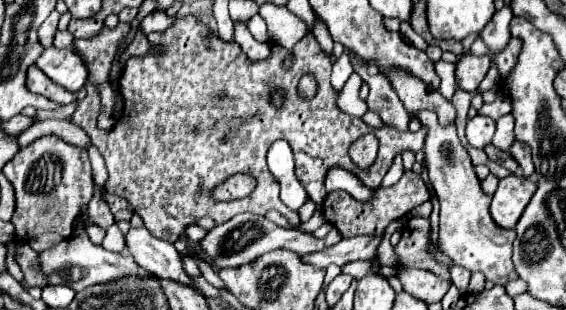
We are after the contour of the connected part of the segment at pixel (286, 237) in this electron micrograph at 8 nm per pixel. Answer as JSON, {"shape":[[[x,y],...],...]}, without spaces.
{"shape":[[[242,213],[222,225],[216,225],[212,231],[208,231],[208,237],[204,237],[204,241],[200,241],[200,247],[214,259],[216,269],[222,269],[222,267],[240,267],[240,265],[250,263],[252,259],[256,259],[268,251],[274,251],[274,249],[290,249],[300,255],[316,253],[316,251],[326,249],[328,245],[338,243],[340,239],[342,239],[342,235],[334,227],[324,239],[316,239],[314,235],[302,233],[298,229],[282,229],[282,227],[270,223],[266,217]]]}

